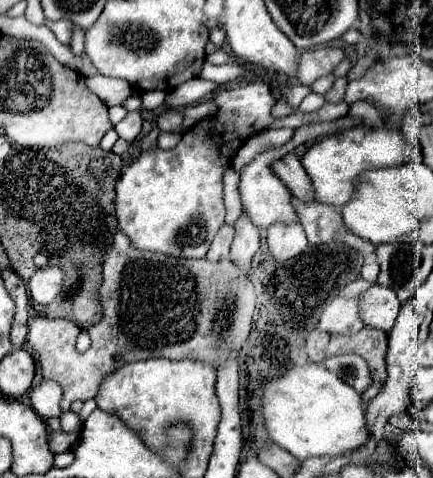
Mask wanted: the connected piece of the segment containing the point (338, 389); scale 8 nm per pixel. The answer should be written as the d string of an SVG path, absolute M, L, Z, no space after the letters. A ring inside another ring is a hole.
M295 365L281 377L265 381L261 413L269 439L287 449L299 461L321 455L337 457L359 449L369 439L361 395L357 395L357 391L349 385L343 385L343 381L325 365Z

